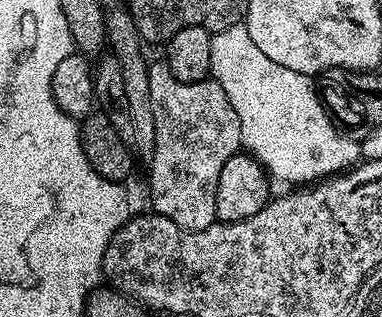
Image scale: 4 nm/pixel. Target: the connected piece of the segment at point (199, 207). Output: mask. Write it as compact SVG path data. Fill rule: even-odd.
M159 59L159 62L148 64L149 71L149 103L153 111L153 127L155 128L155 146L153 155L149 159L151 165L151 205L150 208L156 213L165 215L165 219L173 219L177 227L188 229L189 231L201 231L205 227L216 224L217 218L215 208L217 207L217 179L221 179L221 167L232 157L234 153L240 152L243 140L241 139L241 123L237 119L237 111L233 111L233 103L229 103L229 95L221 91L221 87L214 79L198 81L197 83L181 83L169 71L166 60Z

